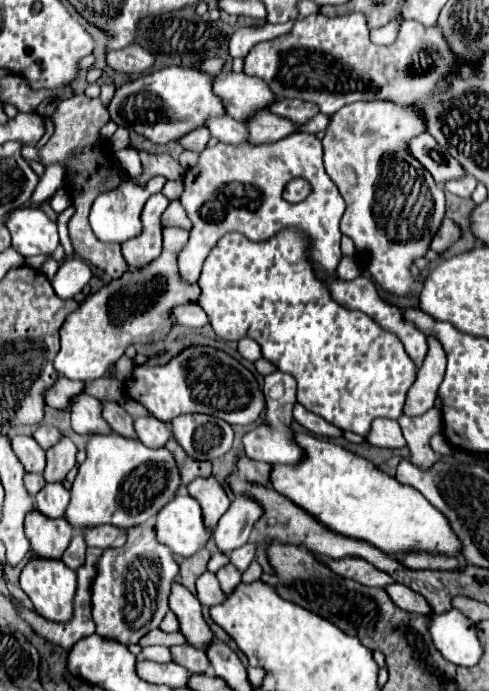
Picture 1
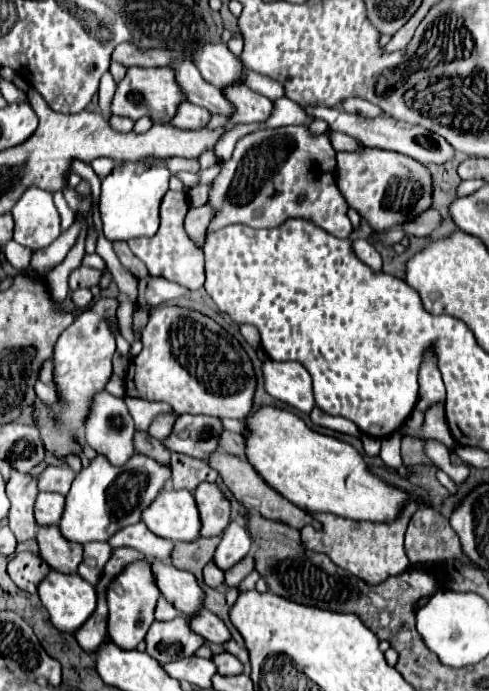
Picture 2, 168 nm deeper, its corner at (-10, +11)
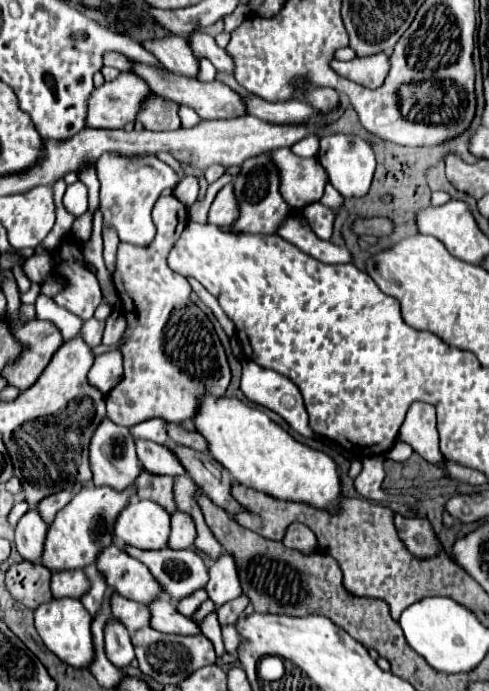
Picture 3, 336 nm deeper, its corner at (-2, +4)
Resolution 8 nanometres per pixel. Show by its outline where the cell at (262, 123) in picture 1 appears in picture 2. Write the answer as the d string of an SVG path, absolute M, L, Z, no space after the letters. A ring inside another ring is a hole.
M232 85L230 89L224 89L224 93L236 107L236 117L230 117L232 123L264 123L274 111L274 101L254 93L246 85Z

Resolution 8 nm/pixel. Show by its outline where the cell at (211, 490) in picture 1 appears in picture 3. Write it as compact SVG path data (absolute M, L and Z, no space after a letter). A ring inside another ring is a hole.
M174 512L172 516L172 530L168 538L168 548L172 550L186 550L194 544L194 522L184 512Z

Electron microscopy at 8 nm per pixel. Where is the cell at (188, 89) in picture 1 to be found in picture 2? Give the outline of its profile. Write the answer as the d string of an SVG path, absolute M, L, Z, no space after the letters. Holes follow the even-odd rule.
M128 67L126 77L118 83L114 99L112 99L112 113L140 119L150 117L154 123L170 123L178 111L178 105L186 101L182 87L176 83L176 71L172 67Z

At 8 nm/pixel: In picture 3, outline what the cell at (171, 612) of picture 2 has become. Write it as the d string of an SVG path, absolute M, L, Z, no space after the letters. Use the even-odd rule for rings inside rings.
M116 592L110 594L110 610L112 610L112 616L128 628L128 632L136 632L138 628L144 628L150 622L146 604L126 600Z

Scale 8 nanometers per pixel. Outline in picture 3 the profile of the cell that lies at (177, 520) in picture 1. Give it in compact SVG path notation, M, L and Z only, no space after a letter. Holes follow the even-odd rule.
M150 500L128 504L114 524L114 538L140 550L162 550L168 536L170 514Z

